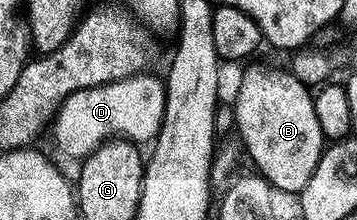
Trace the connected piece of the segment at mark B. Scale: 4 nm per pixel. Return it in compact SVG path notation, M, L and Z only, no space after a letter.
M250 66L242 74L238 82L238 99L234 102L234 118L238 121L238 130L242 133L242 142L255 162L257 173L262 175L278 189L301 195L308 184L312 172L316 172L316 164L324 149L324 135L320 128L320 120L314 107L315 95L308 86L297 79L289 69L277 70L274 66Z

